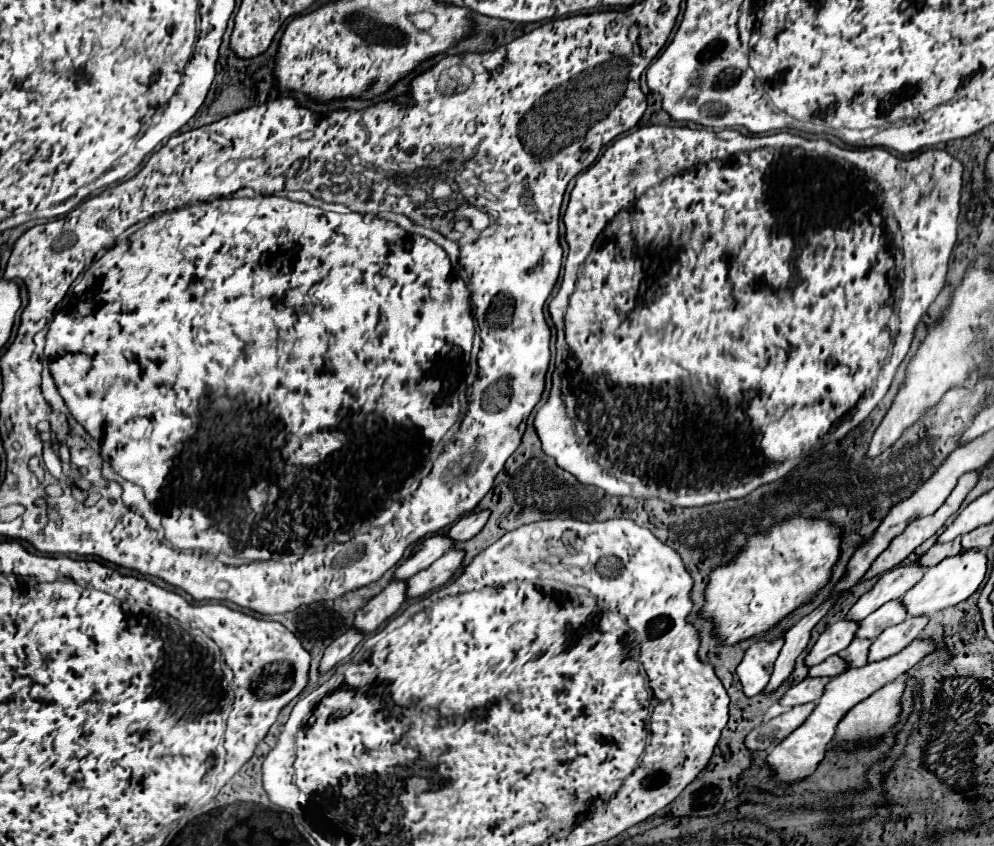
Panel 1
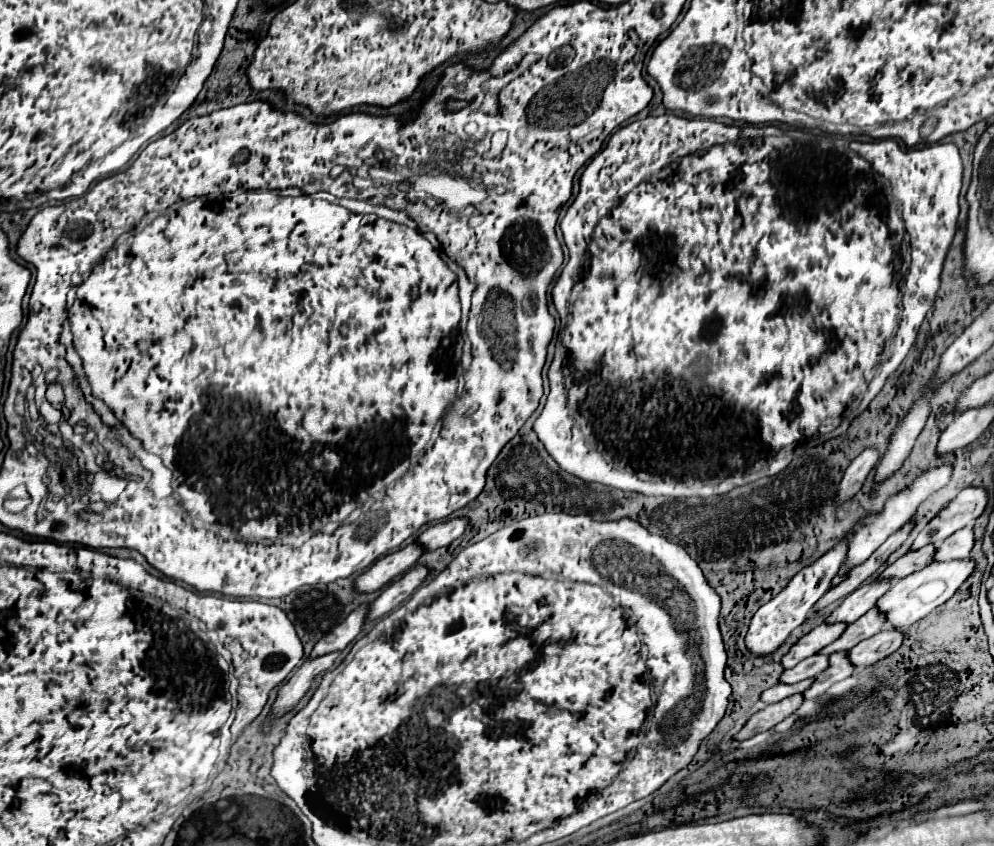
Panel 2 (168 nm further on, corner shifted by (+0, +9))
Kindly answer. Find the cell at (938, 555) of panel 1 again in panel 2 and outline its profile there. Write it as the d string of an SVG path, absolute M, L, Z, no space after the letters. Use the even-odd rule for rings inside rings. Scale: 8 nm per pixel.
M926 545L918 551L910 551L906 553L904 557L900 557L898 561L894 561L892 565L888 565L884 569L884 573L880 575L880 579L902 579L910 573L916 573L920 569L924 569L926 565L930 565L934 561L934 551L936 551L936 545Z

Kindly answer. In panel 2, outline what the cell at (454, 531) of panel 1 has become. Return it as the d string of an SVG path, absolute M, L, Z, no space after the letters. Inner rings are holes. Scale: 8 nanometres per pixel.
M454 517L454 519L446 519L442 523L434 523L430 525L420 537L418 541L428 549L438 549L444 545L450 545L454 539L458 539L468 527L468 519L466 517Z

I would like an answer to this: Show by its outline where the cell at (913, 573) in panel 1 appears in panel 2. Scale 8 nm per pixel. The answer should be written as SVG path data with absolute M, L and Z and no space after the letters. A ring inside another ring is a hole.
M874 579L872 583L864 583L854 593L850 593L842 605L826 619L828 623L854 623L868 609L876 605L876 601L890 589L890 579Z

